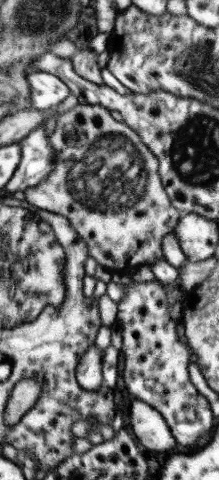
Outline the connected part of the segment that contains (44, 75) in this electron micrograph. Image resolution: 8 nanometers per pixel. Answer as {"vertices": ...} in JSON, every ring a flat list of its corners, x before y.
{"vertices":[[28,71,31,109,37,112,57,108,73,92,58,76,50,72]]}

